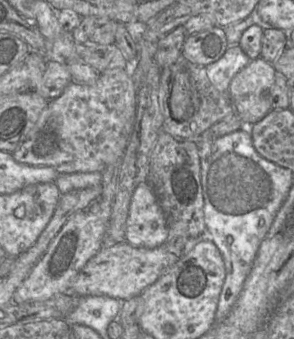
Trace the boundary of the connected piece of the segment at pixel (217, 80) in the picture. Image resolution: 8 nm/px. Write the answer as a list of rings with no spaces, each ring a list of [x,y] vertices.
[[[227,47],[224,55],[216,62],[205,67],[212,85],[220,92],[228,93],[233,77],[252,60],[239,47]]]

